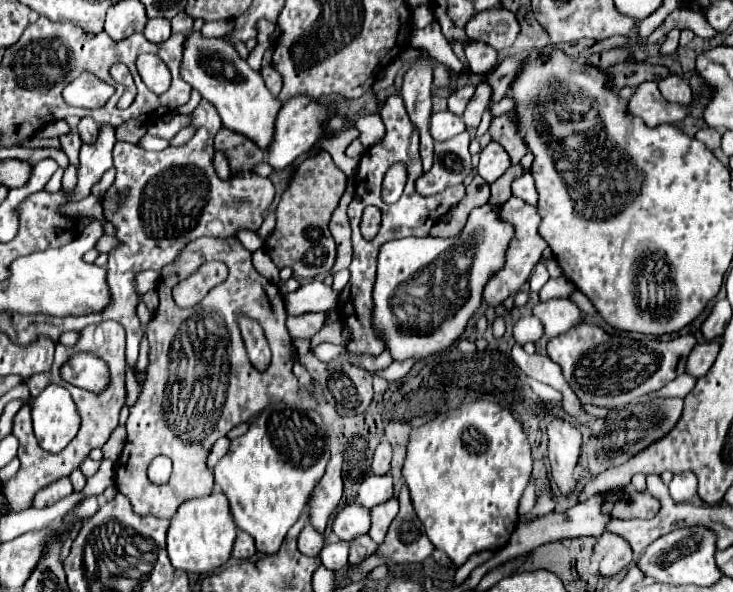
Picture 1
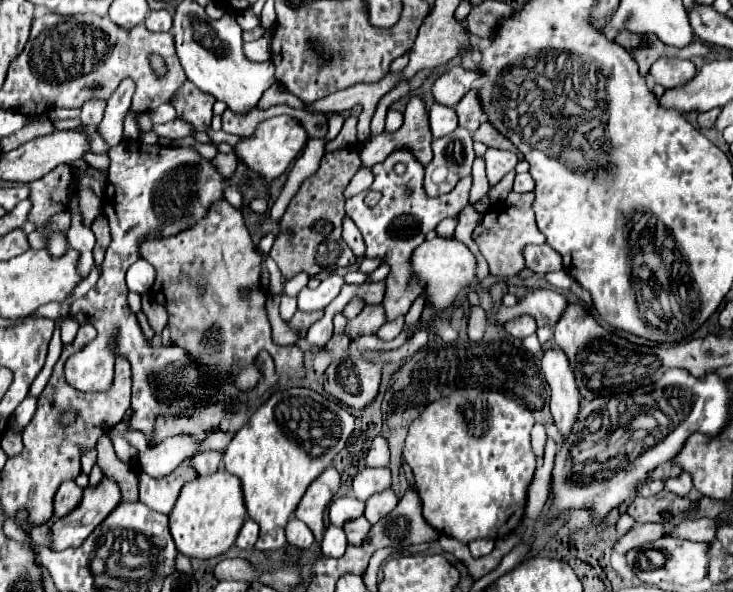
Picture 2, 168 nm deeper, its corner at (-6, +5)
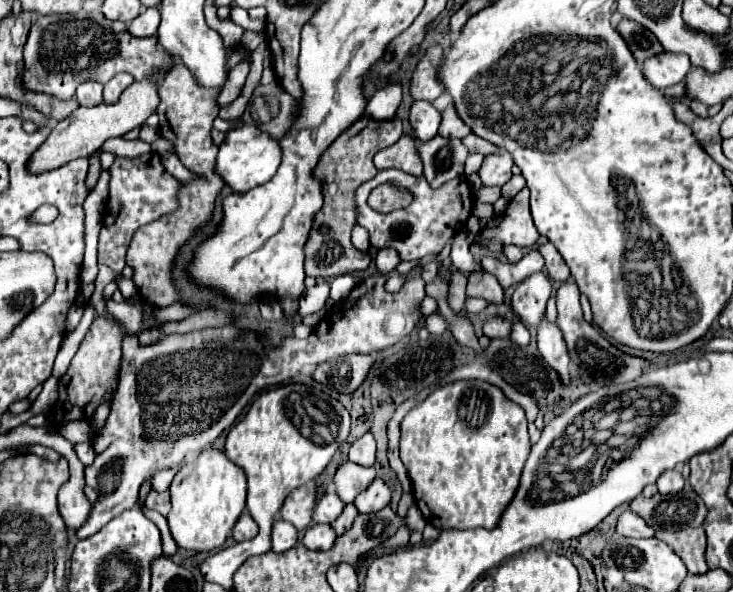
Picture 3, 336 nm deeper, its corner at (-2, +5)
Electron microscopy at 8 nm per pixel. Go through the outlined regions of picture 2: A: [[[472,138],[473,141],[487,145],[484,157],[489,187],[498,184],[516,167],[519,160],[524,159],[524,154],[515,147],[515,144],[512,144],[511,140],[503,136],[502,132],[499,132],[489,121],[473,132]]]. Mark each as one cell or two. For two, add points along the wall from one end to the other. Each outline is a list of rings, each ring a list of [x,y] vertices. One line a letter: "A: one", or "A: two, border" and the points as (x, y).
A: two, border (487, 147), (498, 147), (512, 151), (519, 159)

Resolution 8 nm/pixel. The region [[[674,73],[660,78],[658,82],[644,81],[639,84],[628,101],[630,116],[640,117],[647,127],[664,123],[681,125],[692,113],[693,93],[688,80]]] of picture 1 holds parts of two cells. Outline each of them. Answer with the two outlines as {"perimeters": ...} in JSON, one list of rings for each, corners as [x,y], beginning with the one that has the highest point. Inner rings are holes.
{"perimeters":[[[[674,73],[660,78],[657,82],[659,92],[661,92],[661,96],[665,97],[665,100],[687,106],[693,99],[693,93],[689,87],[690,83],[679,73],[677,75]]],[[[644,81],[636,87],[634,95],[628,101],[630,116],[640,117],[647,127],[657,127],[664,123],[681,125],[691,114],[693,102],[687,106],[665,100],[655,81]]]]}

